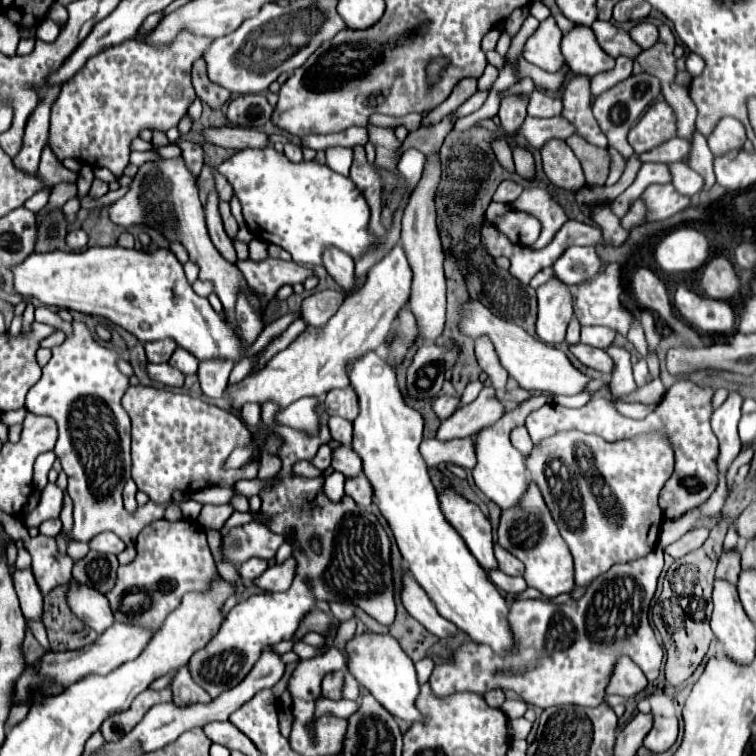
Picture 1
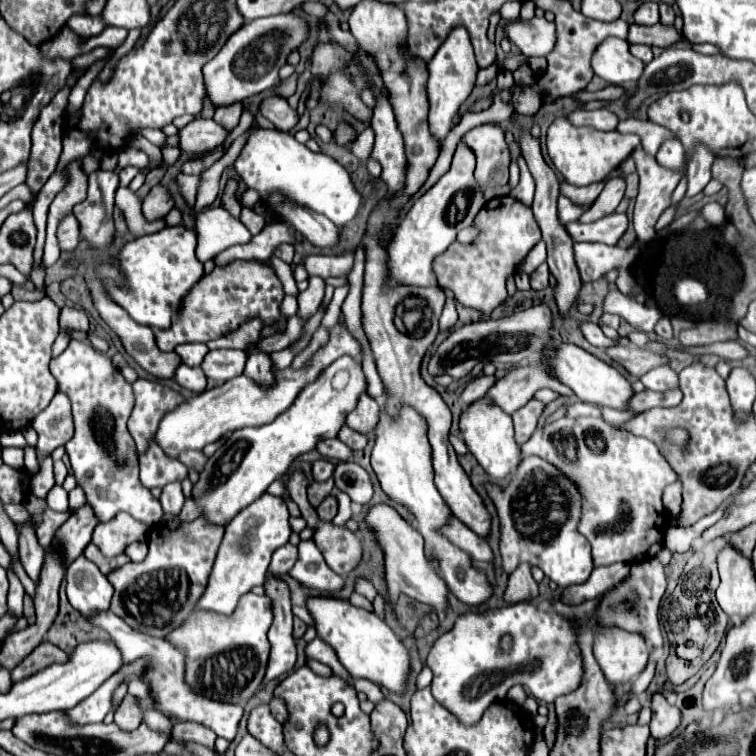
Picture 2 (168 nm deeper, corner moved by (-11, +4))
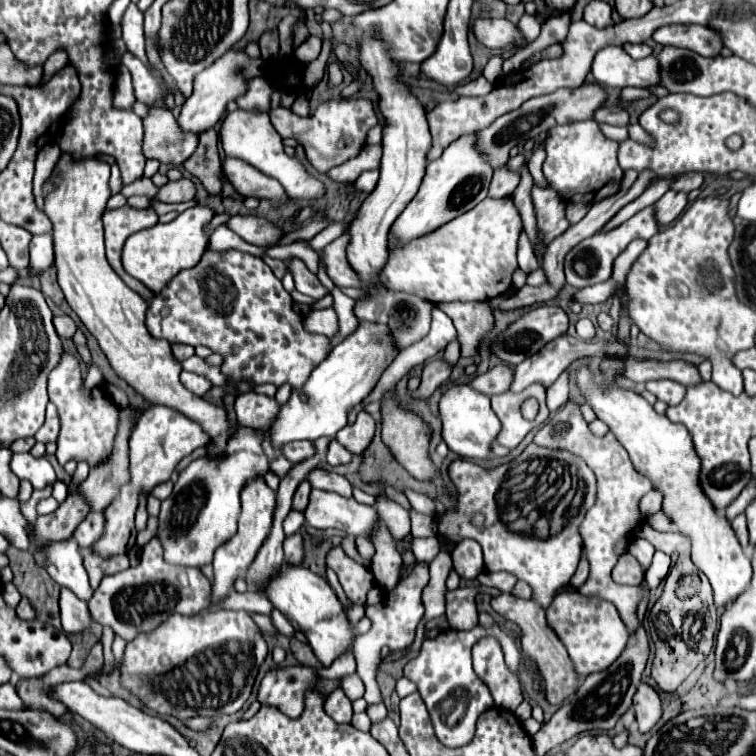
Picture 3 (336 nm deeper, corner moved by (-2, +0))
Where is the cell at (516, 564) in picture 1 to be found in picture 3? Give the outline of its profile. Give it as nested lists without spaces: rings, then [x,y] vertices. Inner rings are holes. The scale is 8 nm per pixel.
[[[503,592],[501,596],[493,598],[491,606],[499,616],[515,622],[521,628],[521,632],[523,632],[523,638],[521,638],[523,652],[527,656],[535,658],[535,662],[537,662],[537,666],[539,666],[539,670],[541,670],[541,674],[547,682],[547,700],[551,704],[561,704],[565,698],[569,698],[575,692],[575,688],[579,686],[579,676],[573,670],[573,664],[569,660],[569,654],[567,654],[565,646],[559,642],[557,634],[547,626],[545,610],[531,600],[519,600],[519,598],[511,596],[509,592]]]

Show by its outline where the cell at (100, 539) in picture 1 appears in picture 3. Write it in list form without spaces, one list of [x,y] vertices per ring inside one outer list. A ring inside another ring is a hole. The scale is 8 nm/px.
[[[89,512],[83,522],[75,528],[73,538],[81,548],[89,548],[95,544],[103,534],[103,514],[101,512]]]

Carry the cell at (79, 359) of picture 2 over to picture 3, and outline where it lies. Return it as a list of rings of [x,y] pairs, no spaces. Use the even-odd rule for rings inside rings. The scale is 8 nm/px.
[[[63,354],[59,366],[49,374],[49,400],[55,404],[61,422],[55,452],[59,464],[65,464],[71,458],[75,458],[77,462],[87,460],[89,466],[97,466],[99,462],[103,462],[113,448],[113,438],[119,424],[119,408],[103,388],[93,388],[87,392],[83,390],[79,360],[71,354]]]

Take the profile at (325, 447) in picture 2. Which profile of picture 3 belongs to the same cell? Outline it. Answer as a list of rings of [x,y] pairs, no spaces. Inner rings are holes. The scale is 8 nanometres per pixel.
[[[303,440],[303,442],[291,442],[291,446],[283,446],[283,456],[289,460],[289,462],[301,462],[309,456],[315,454],[315,448],[311,442]]]

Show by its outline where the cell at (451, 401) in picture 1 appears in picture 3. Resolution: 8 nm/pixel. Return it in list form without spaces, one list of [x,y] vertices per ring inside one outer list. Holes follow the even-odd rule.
[[[499,364],[491,370],[487,370],[485,374],[477,376],[471,386],[485,394],[485,396],[493,396],[493,394],[501,394],[501,392],[507,392],[509,386],[511,386],[511,378],[513,378],[513,368],[507,366],[507,364]]]

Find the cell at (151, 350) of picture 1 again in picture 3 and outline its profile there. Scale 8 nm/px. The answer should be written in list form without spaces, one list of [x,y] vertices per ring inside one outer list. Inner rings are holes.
[[[207,250],[197,266],[181,270],[167,288],[163,288],[147,308],[147,328],[151,336],[165,338],[171,344],[191,344],[191,346],[207,346],[215,354],[223,356],[223,370],[231,374],[231,382],[227,388],[235,388],[239,382],[249,382],[253,386],[273,384],[283,386],[285,382],[291,390],[299,390],[303,382],[307,382],[307,374],[327,354],[331,352],[331,338],[323,334],[307,332],[303,326],[303,316],[293,310],[293,298],[283,288],[281,280],[275,278],[271,268],[257,256],[251,256],[241,250]]]

